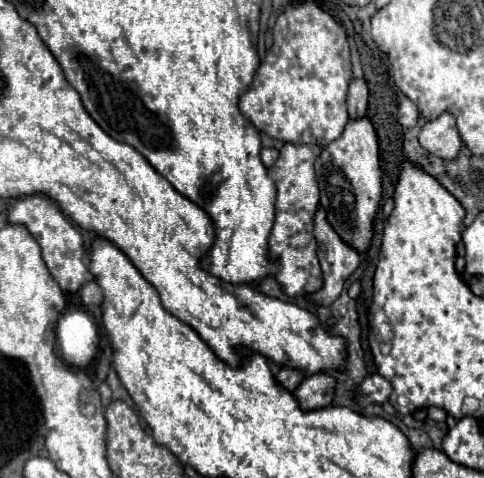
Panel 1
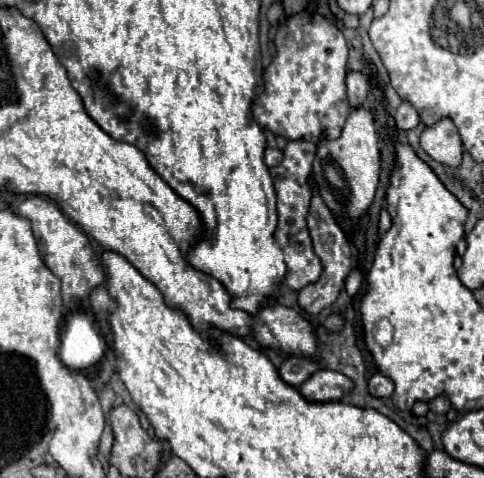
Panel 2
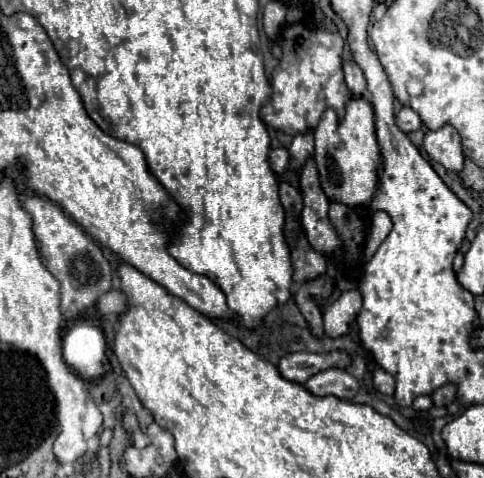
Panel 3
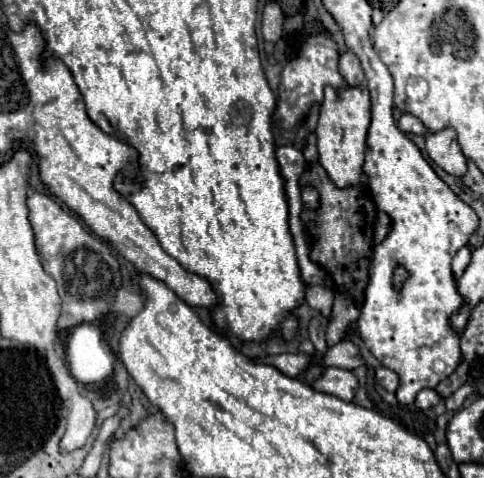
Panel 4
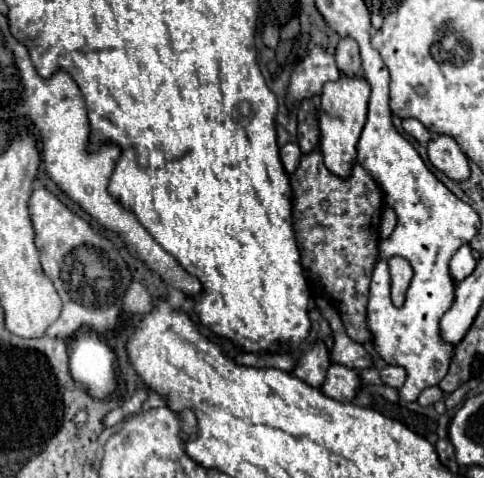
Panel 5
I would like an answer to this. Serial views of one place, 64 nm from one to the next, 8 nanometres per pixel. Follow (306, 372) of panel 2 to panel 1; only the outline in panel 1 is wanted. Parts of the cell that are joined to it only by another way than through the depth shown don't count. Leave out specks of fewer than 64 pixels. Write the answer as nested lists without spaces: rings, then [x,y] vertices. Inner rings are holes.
[[[282,368],[280,372],[278,372],[278,376],[276,376],[276,382],[284,388],[284,390],[288,390],[288,392],[294,392],[296,390],[296,386],[302,382],[302,372],[300,370],[296,370],[296,368]]]

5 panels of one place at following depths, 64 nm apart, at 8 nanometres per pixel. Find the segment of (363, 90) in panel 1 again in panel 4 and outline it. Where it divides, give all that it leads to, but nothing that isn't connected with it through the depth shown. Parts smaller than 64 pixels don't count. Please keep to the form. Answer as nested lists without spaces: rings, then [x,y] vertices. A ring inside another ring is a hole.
[[[346,50],[340,56],[340,74],[346,78],[346,82],[350,86],[364,86],[366,84],[366,78],[364,78],[364,72],[362,72],[362,66],[360,66],[360,60],[350,50]]]

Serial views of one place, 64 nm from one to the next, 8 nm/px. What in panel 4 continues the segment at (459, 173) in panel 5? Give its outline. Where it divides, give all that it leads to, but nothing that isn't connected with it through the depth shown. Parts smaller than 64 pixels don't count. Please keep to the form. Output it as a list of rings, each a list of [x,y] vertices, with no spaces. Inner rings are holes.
[[[444,128],[440,132],[426,134],[426,152],[446,172],[450,172],[454,176],[464,176],[466,158],[460,150],[456,130]]]

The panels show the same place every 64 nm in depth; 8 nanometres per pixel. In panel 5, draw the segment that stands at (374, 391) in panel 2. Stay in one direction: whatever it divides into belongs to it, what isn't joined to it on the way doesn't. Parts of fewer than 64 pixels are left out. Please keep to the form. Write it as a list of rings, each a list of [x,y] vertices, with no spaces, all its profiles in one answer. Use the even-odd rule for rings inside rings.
[[[384,366],[380,370],[380,378],[382,378],[382,382],[386,386],[392,386],[392,388],[398,390],[404,384],[404,380],[406,380],[406,372],[400,366]]]

